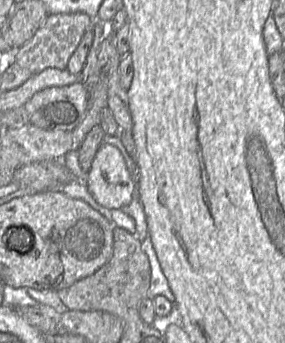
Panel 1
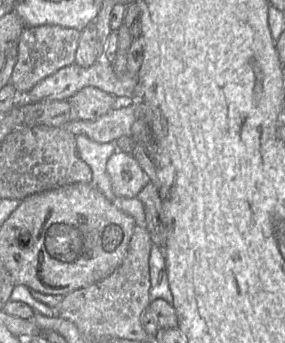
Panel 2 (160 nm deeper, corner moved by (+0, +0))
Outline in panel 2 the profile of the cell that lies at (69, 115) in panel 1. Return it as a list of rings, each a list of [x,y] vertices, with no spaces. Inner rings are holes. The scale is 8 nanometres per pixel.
[[[85,87],[68,99],[73,120],[95,120],[118,106],[118,99],[96,87]]]

